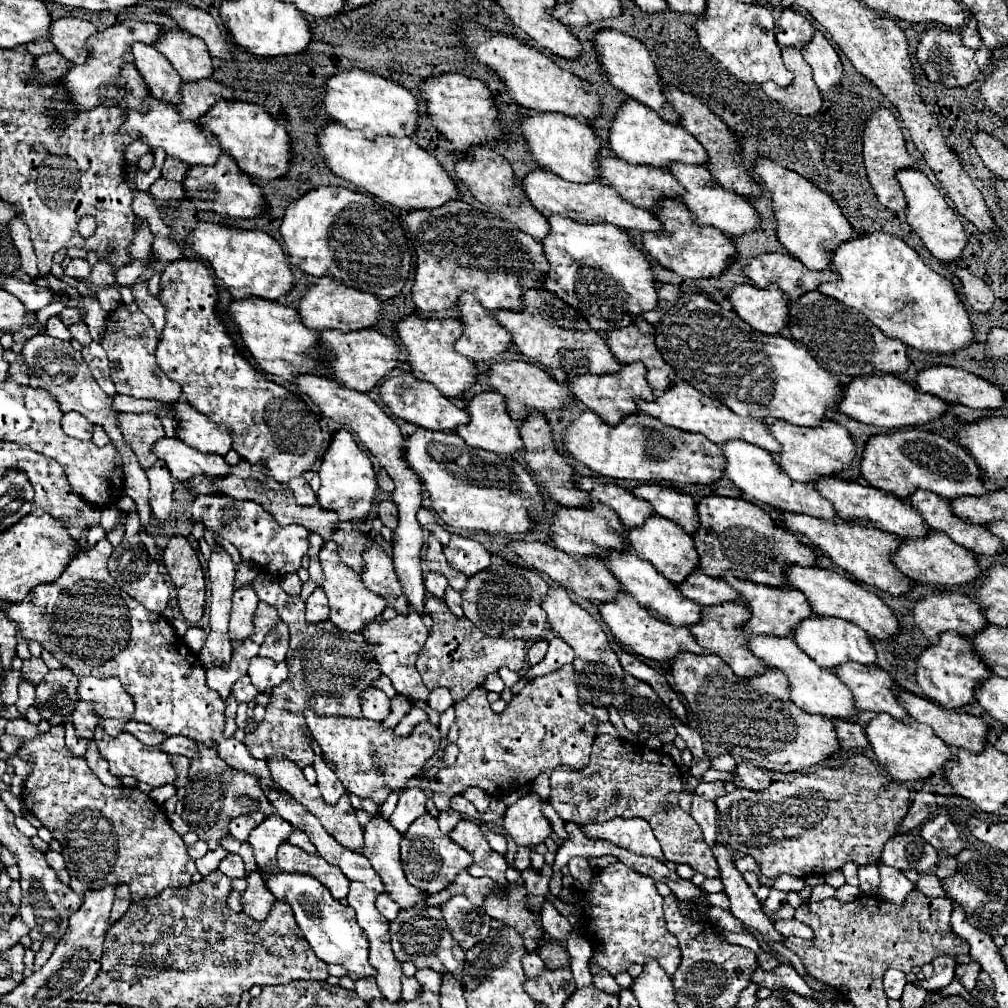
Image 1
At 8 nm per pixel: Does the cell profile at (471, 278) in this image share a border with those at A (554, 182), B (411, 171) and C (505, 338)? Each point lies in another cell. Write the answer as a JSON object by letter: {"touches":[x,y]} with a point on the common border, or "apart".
{"A":"apart","B":{"touches":[434,208]},"C":{"touches":[476,298]}}

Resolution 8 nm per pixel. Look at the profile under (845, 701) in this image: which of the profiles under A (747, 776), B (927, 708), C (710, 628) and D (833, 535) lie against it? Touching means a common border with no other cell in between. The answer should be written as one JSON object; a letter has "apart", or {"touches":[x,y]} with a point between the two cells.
{"A":"apart","B":"apart","C":{"touches":[755,654]},"D":"apart"}

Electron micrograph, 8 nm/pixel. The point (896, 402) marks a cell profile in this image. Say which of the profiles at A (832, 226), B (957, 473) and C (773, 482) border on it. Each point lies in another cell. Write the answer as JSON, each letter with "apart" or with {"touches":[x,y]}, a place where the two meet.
{"A":"apart","B":{"touches":[901,428]},"C":"apart"}

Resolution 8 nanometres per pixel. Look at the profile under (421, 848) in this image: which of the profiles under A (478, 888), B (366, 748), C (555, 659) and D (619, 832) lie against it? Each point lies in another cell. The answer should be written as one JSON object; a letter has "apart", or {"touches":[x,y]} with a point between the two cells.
{"A":{"touches":[448,887]},"B":"apart","C":"apart","D":"apart"}

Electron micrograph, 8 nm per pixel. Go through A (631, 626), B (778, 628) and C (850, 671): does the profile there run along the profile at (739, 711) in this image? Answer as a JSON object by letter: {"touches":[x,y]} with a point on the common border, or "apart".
{"A":{"touches":[690,652]},"B":"apart","C":"apart"}

